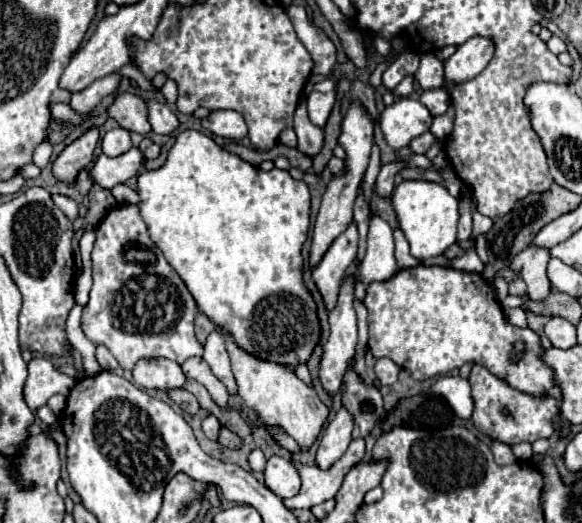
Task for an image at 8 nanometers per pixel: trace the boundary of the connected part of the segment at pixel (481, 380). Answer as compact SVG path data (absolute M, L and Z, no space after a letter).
M472 366L472 372L468 376L468 382L472 386L472 400L474 400L474 412L472 412L472 424L482 434L490 436L492 440L500 440L508 446L520 444L520 442L534 442L538 438L550 438L560 422L560 408L556 398L548 396L532 396L526 392L520 392L512 388L506 380L494 376L486 366Z

